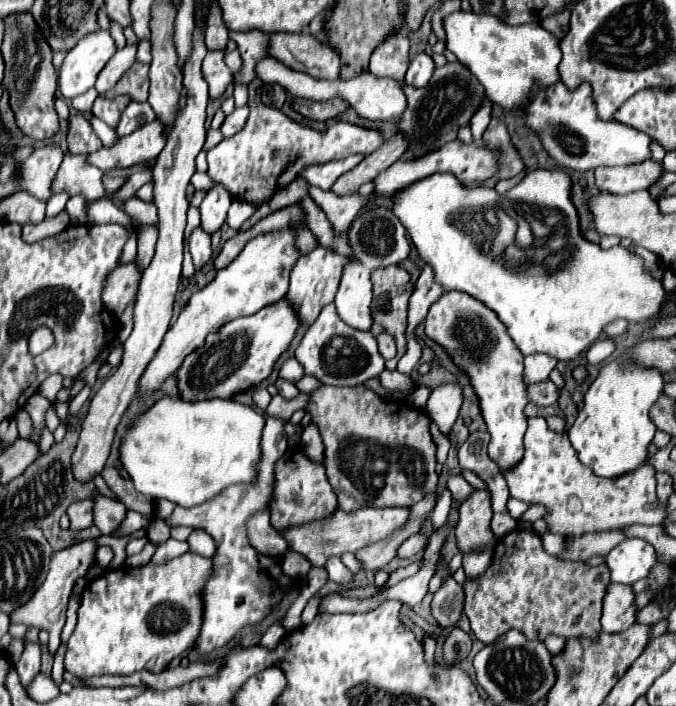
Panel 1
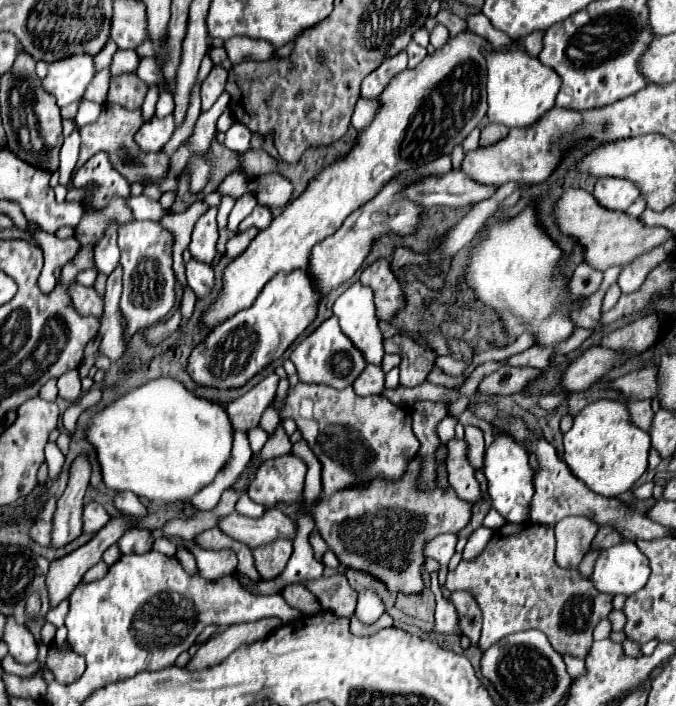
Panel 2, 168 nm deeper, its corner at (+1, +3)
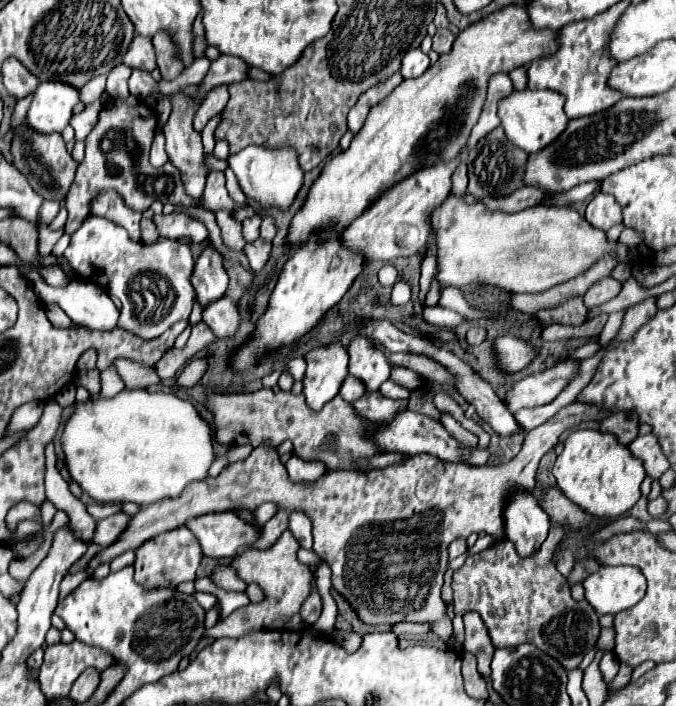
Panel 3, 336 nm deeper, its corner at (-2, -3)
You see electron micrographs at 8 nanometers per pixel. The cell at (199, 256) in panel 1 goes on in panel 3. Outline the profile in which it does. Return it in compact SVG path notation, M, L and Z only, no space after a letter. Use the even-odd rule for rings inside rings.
M221 296L203 308L203 322L213 330L215 336L229 336L239 324L239 312L231 298Z

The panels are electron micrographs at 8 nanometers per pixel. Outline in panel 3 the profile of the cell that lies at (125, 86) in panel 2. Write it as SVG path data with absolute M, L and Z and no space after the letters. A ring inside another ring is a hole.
M119 64L115 66L111 72L109 72L109 78L107 78L107 92L111 98L127 98L129 96L129 88L127 88L127 80L129 80L129 74L131 74L131 68L125 66L125 64Z

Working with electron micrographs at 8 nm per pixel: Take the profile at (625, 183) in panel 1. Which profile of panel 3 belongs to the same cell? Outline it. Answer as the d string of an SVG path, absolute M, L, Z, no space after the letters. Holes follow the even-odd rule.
M605 192L595 194L595 198L587 206L585 216L591 224L595 224L595 228L603 228L603 230L609 230L611 226L623 222L619 202L615 200L615 196L605 194Z

